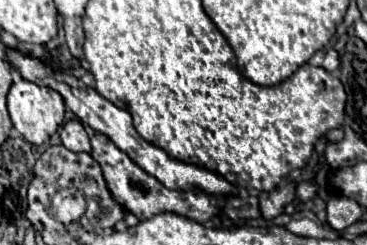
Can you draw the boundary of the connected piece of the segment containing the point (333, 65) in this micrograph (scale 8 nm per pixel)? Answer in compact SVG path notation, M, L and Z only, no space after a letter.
M330 49L326 52L322 67L332 73L340 66L339 54L336 50Z

